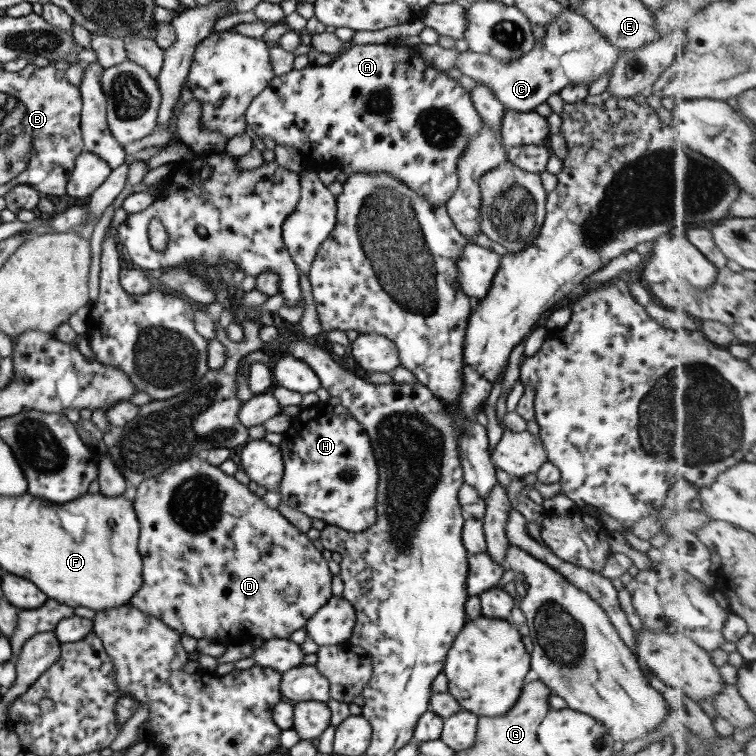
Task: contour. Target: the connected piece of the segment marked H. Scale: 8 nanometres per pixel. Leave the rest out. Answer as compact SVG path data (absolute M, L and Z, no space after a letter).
M318 402L301 408L290 418L284 438L278 445L283 464L279 482L280 501L289 508L298 510L309 518L318 518L327 526L333 525L347 532L360 533L373 525L375 520L375 494L379 475L377 461L373 456L372 444L359 421L341 405Z

